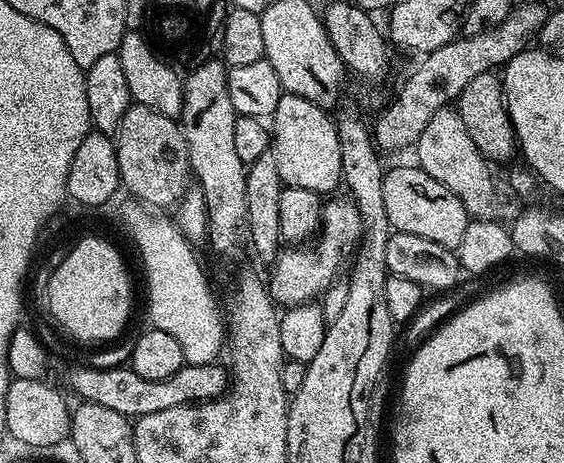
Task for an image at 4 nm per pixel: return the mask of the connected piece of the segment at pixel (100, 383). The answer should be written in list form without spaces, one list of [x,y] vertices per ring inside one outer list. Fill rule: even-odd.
[[[218,363],[212,365],[183,364],[182,369],[176,371],[176,375],[168,375],[168,379],[159,381],[140,379],[140,375],[136,375],[134,369],[121,365],[111,369],[86,367],[86,369],[72,370],[67,375],[66,381],[78,399],[100,403],[100,407],[108,407],[112,411],[120,411],[120,415],[137,419],[144,415],[152,415],[156,411],[182,409],[193,406],[195,403],[214,401],[217,397],[221,397],[228,389],[228,373],[220,366],[221,364]]]

